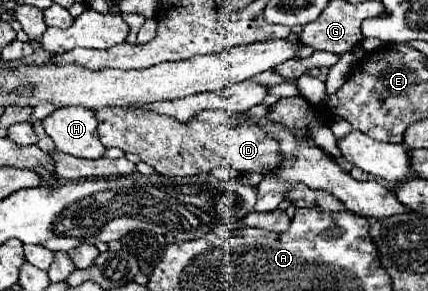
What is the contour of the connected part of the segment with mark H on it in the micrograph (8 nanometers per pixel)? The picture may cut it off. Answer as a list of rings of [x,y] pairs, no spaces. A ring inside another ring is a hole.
[[[59,108],[43,120],[43,126],[59,152],[91,160],[105,156],[107,148],[97,136],[97,118],[89,108]]]

